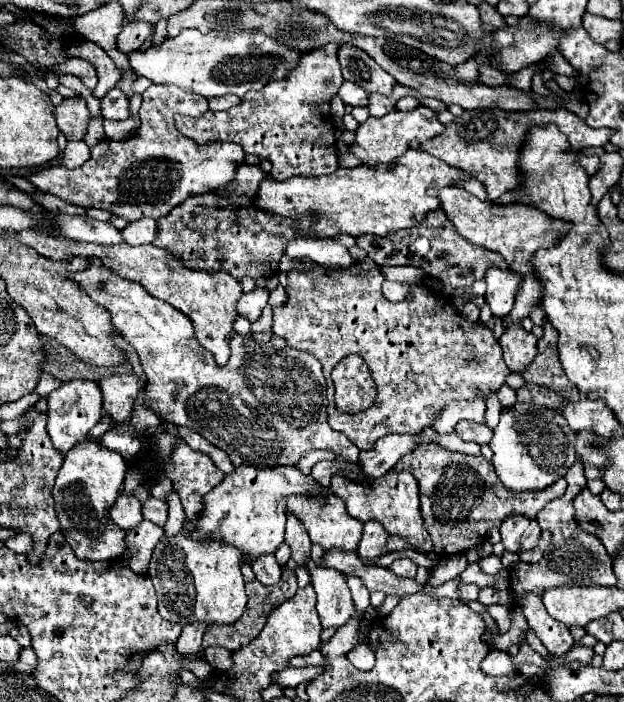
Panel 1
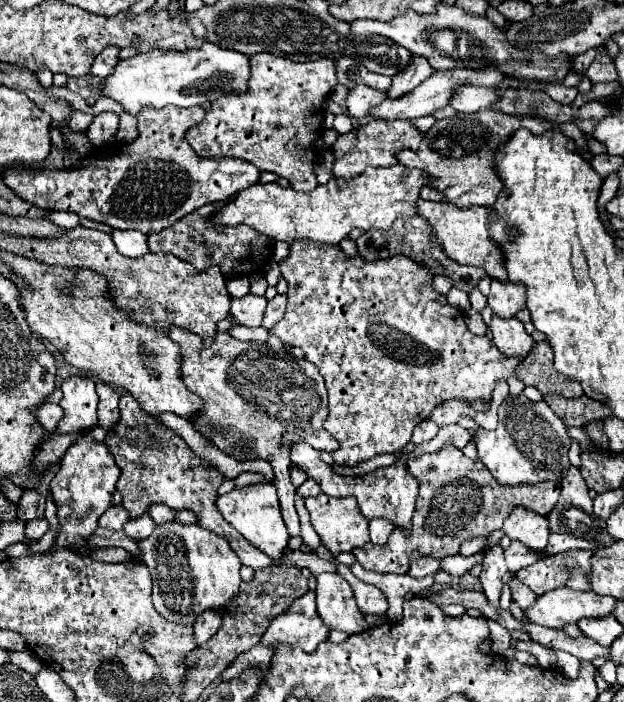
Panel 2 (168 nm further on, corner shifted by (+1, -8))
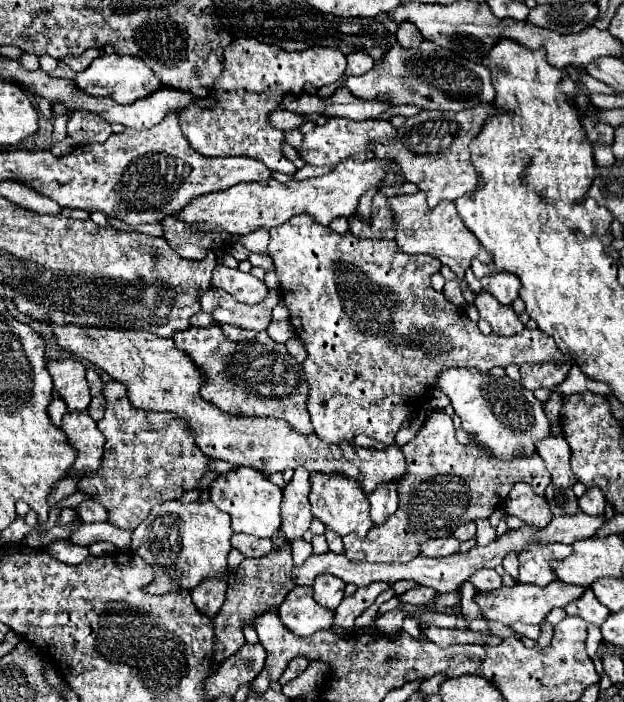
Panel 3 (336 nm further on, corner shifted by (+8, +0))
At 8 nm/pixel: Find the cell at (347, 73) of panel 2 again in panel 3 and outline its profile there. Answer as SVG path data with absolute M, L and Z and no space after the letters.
M355 52L355 54L347 56L347 70L345 70L345 74L347 76L361 76L361 74L369 72L373 66L375 66L375 62L367 54Z

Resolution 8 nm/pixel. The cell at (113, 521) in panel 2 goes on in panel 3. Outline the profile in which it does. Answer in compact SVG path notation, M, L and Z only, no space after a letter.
M87 500L87 502L81 502L79 508L77 508L77 514L83 522L105 522L107 520L107 512L105 512L105 506L103 504L97 504L97 500Z

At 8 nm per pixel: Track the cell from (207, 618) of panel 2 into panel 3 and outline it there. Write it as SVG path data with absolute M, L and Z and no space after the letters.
M227 576L207 578L197 588L191 590L191 598L203 616L213 618L221 610L221 604L225 600L225 590L227 590Z

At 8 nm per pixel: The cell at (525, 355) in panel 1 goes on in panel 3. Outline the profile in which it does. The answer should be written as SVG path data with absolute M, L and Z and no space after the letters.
M481 292L475 298L475 306L479 310L479 316L491 324L493 332L497 336L515 336L519 334L525 326L519 322L517 314L513 312L511 306L499 304L489 292Z

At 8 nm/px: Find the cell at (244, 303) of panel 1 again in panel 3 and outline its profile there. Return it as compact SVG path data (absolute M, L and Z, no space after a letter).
M223 264L215 266L211 284L217 286L217 288L221 288L221 290L225 290L235 300L245 302L245 304L257 304L267 294L267 286L265 286L263 280L257 280L251 274L243 274L239 270L227 268Z

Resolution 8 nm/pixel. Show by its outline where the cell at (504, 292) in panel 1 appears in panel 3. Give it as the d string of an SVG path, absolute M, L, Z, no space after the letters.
M501 272L495 276L485 276L485 278L481 278L481 284L483 284L483 290L489 292L491 296L495 296L501 304L513 304L513 300L519 296L519 288L521 288L519 278L513 274L507 274L507 272Z

